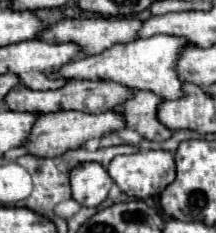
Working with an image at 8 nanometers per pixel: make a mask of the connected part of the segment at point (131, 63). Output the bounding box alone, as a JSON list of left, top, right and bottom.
[62,36,194,100]

